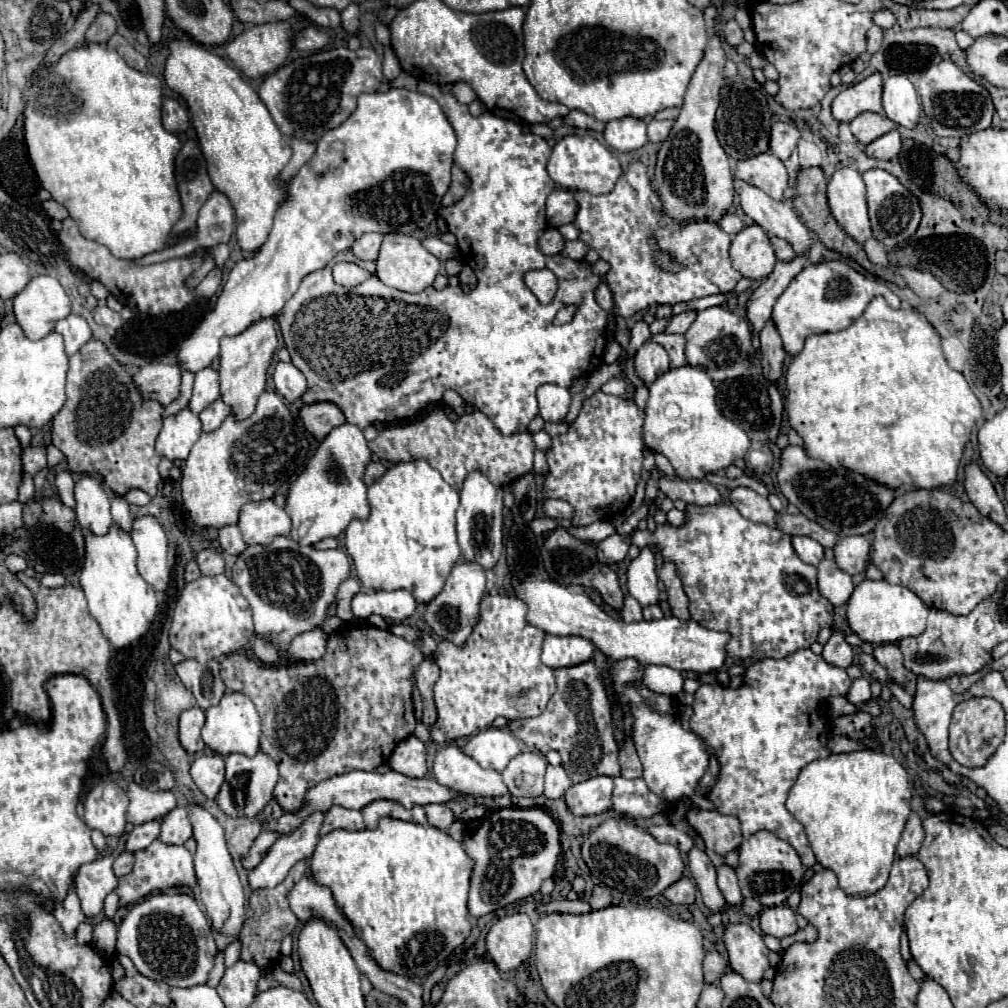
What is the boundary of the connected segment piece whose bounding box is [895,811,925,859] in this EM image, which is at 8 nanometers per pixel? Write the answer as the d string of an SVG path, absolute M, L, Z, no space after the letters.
M913 811L907 819L907 825L905 825L905 831L901 835L901 841L897 845L897 851L895 851L895 857L903 859L903 857L911 857L911 855L917 855L921 843L923 843L923 837L925 837L925 831L923 831L923 825L921 825L921 819L919 815Z

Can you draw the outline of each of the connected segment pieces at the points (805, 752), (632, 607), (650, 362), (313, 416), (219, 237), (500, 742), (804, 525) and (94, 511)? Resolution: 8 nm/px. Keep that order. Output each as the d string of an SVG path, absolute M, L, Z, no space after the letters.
M799 649L785 659L761 659L759 663L747 667L743 675L743 685L739 689L721 687L713 683L701 685L695 691L691 731L703 737L703 741L715 749L717 759L721 763L721 775L717 785L711 789L709 799L715 801L719 813L739 817L745 839L761 829L767 829L791 843L805 867L815 865L815 855L809 847L803 825L787 811L785 799L799 771L805 765L809 765L815 759L829 757L829 727L825 717L821 715L821 707L825 699L831 695L847 695L849 687L851 679L847 677L845 669L829 665L821 655L815 655L811 649Z
M625 593L625 605L623 605L623 609L621 609L621 615L623 615L623 621L625 621L625 623L641 621L641 619L643 619L641 605L639 605L629 593Z
M645 341L635 353L635 375L645 383L653 383L659 375L669 371L667 351L653 341Z
M313 403L313 405L303 405L299 411L299 419L303 421L305 429L317 439L325 439L325 435L343 425L345 417L343 413L333 405L333 403Z
M213 191L199 211L195 239L187 243L177 243L175 247L169 247L159 253L151 253L149 263L159 263L173 257L185 257L197 247L215 247L219 243L227 243L233 233L233 225L235 225L235 213L229 199L223 193Z
M487 727L485 731L479 731L475 737L471 737L463 751L481 767L503 771L507 763L521 751L521 745L507 729Z
M779 513L777 515L777 527L787 533L787 535L807 535L815 541L819 541L823 547L833 547L835 541L839 539L835 533L825 531L819 523L809 521L805 515L797 513L797 515L787 515L787 513Z
M81 475L81 479L75 483L75 499L79 525L93 535L105 535L105 531L109 531L113 525L113 517L109 513L109 495L99 479Z

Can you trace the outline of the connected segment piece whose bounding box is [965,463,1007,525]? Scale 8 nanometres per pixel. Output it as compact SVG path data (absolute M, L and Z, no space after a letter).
M975 463L967 465L965 469L965 491L981 515L989 517L997 525L1003 525L1007 521L1001 499L997 497L991 481L985 477L985 473Z

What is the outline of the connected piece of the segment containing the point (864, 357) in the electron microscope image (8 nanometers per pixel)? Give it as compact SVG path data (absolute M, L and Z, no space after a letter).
M875 297L867 305L863 315L859 319L855 319L847 329L837 331L837 333L811 335L805 341L803 351L793 359L793 363L787 369L785 409L787 409L789 425L803 439L803 447L805 447L809 457L821 459L823 463L829 463L831 467L835 467L835 465L847 467L847 469L857 471L857 473L865 475L867 479L873 479L873 481L877 481L877 483L881 483L885 487L899 489L901 485L911 485L913 489L927 489L927 491L933 491L937 487L955 483L957 469L959 469L959 463L961 463L961 457L963 457L963 451L965 451L965 443L969 441L973 425L981 419L979 399L971 391L965 377L959 371L951 369L947 361L945 361L943 349L941 349L941 339L939 339L939 333L933 329L933 325L923 315L919 315L919 311L915 311L915 309L891 309L885 303L883 297Z

